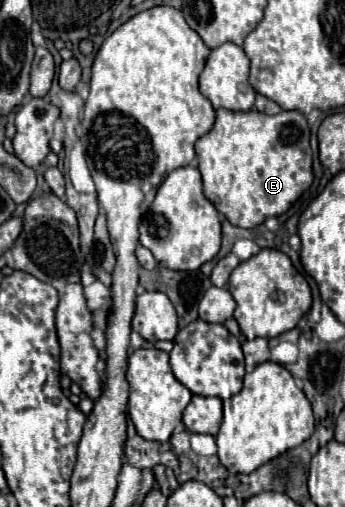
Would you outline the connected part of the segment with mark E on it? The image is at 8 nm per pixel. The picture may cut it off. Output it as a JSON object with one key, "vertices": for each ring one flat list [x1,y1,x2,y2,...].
{"vertices":[[227,109,217,111,213,129,195,143,199,173,203,177,203,193,215,205,219,213,235,227,257,227,267,217,283,215,313,183,313,153,309,145,309,125,299,111,281,111,277,115,265,115,257,109,235,113]]}

